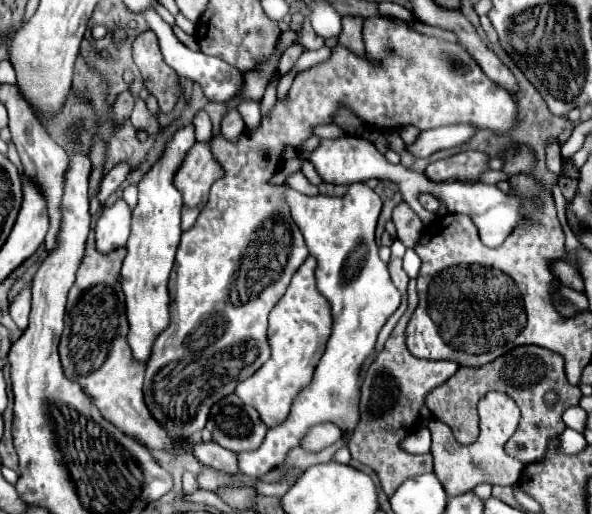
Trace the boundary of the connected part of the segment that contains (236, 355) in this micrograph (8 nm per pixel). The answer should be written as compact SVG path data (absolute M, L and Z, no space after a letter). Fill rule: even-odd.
M383 16L365 20L363 42L367 58L359 58L345 46L337 44L327 62L297 74L287 96L277 100L273 110L261 118L261 124L251 132L243 132L237 142L229 142L223 134L211 138L213 156L225 174L211 186L209 200L195 226L181 234L181 244L168 284L171 326L155 340L143 386L147 408L155 420L167 428L171 438L187 440L195 430L203 430L211 406L219 402L219 398L233 394L239 380L255 374L255 370L259 370L271 356L267 342L267 316L285 294L291 276L309 256L303 234L295 226L291 212L287 210L287 202L283 202L281 196L289 186L269 184L269 178L283 164L283 152L287 146L299 148L313 136L315 126L331 124L339 106L347 106L367 126L387 132L399 130L407 124L413 124L419 130L429 130L457 122L471 122L477 128L507 132L515 122L517 106L513 98L489 78L485 86L481 66L473 62L471 54L467 54L459 42L447 42L443 38L421 34L405 20ZM221 352L225 352L225 364L207 364Z

